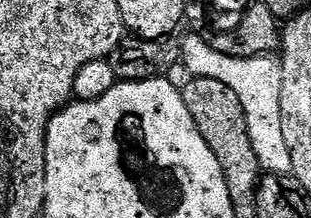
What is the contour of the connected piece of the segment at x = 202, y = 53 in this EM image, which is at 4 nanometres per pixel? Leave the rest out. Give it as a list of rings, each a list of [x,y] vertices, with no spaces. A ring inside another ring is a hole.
[[[190,34],[181,39],[181,65],[186,65],[187,75],[208,80],[220,80],[228,84],[232,92],[244,104],[244,116],[248,120],[248,136],[252,136],[252,148],[256,148],[256,160],[263,171],[272,174],[293,175],[292,156],[288,153],[288,144],[284,144],[284,128],[280,116],[280,80],[282,64],[277,57],[261,56],[256,58],[237,58],[216,52],[209,41],[198,34]]]

